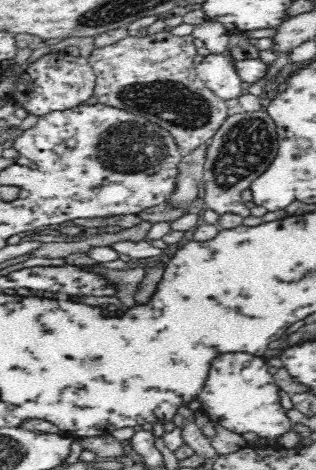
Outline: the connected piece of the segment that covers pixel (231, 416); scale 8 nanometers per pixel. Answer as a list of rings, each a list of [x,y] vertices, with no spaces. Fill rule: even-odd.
[[[249,353],[223,354],[213,362],[211,372],[209,372],[209,380],[207,380],[205,388],[201,390],[198,401],[202,403],[201,410],[215,426],[222,426],[238,435],[253,433],[265,442],[265,445],[275,448],[280,446],[280,437],[292,430],[293,423],[287,414],[288,411],[281,404],[281,390],[275,384],[273,376],[269,374],[269,367],[265,359]]]

